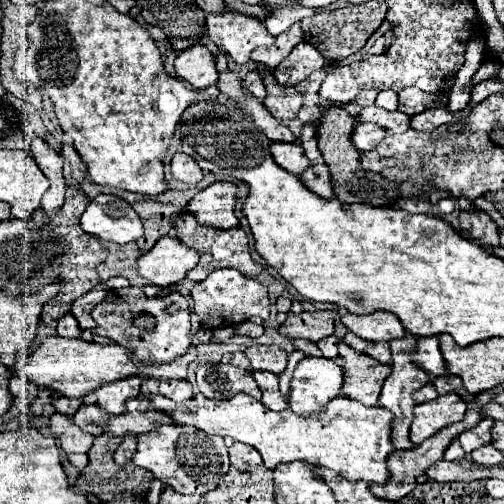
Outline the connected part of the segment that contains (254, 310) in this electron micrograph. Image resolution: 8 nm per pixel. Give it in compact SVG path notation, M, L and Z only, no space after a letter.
M218 269L210 273L202 283L196 283L190 291L192 311L198 315L198 321L204 329L218 329L220 325L238 325L252 317L260 317L262 321L270 315L270 299L266 285L258 283L242 275L236 269Z

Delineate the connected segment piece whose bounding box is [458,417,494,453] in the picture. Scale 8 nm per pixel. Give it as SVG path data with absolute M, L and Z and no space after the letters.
M482 419L474 429L470 429L470 431L466 431L466 433L462 433L460 437L458 437L458 441L460 441L460 445L464 447L464 451L466 453L472 453L474 449L478 449L478 447L482 447L482 445L488 445L490 443L490 429L492 429L492 425L494 425L494 419Z

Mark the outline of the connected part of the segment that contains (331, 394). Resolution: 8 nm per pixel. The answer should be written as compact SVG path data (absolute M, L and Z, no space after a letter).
M304 357L294 369L294 375L292 375L290 381L288 405L298 415L318 413L318 411L322 411L326 407L326 403L330 399L340 395L342 381L344 381L344 371L342 371L340 365L336 365L336 361L326 359L326 357Z

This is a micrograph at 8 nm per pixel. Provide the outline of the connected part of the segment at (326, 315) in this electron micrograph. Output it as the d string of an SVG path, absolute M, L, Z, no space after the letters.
M319 310L313 313L304 311L300 315L288 313L286 321L278 327L278 333L288 339L304 337L316 343L334 333L334 311Z

